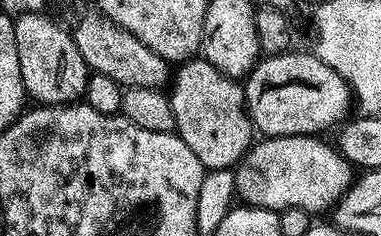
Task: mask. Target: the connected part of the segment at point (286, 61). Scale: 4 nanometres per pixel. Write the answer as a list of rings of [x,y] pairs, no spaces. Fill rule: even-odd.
[[[313,51],[294,52],[271,53],[263,56],[244,81],[246,112],[254,122],[255,130],[266,137],[318,135],[323,132],[321,129],[326,129],[329,125],[336,124],[335,126],[337,126],[339,123],[345,122],[348,117],[346,112],[352,109],[350,84],[339,73],[332,71],[332,67],[328,67],[328,63],[320,60]]]

